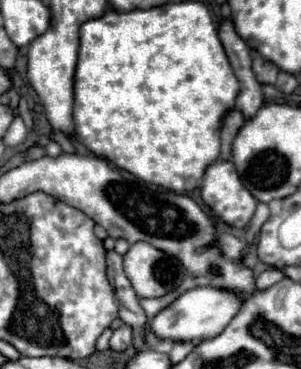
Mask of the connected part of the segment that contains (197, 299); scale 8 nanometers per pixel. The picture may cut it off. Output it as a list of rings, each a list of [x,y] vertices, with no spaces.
[[[198,286],[184,292],[176,302],[172,302],[168,308],[156,314],[150,328],[162,340],[192,340],[194,344],[198,344],[204,338],[214,338],[216,334],[220,334],[220,330],[224,330],[224,326],[228,326],[228,322],[240,310],[242,300],[242,294],[232,290]]]

